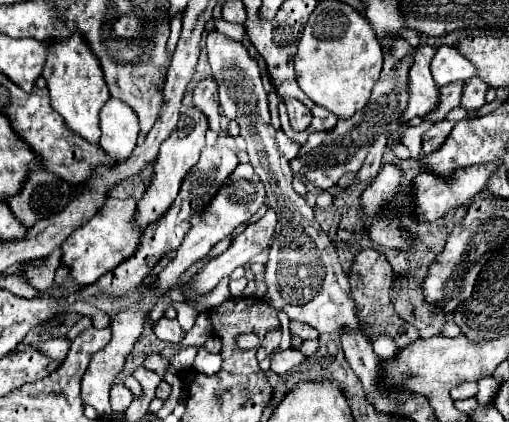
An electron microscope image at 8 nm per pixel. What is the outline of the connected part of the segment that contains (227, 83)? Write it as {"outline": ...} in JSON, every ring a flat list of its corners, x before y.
{"outline":[[214,28,208,30,206,48,214,80,218,82,222,112,240,124,240,136,244,136,248,144,248,158,266,186,268,206,278,214,278,228,268,250,268,262,264,270,264,282,268,290,262,300,274,310,286,312,290,320,310,324,318,332,340,334,344,330,358,330,368,336,368,330,358,318,358,308,350,296,348,276,340,266,334,244,316,222,314,210,292,188,294,176,274,138,276,130,270,124,268,98,262,88,258,64,248,56,240,42,218,34]]}

